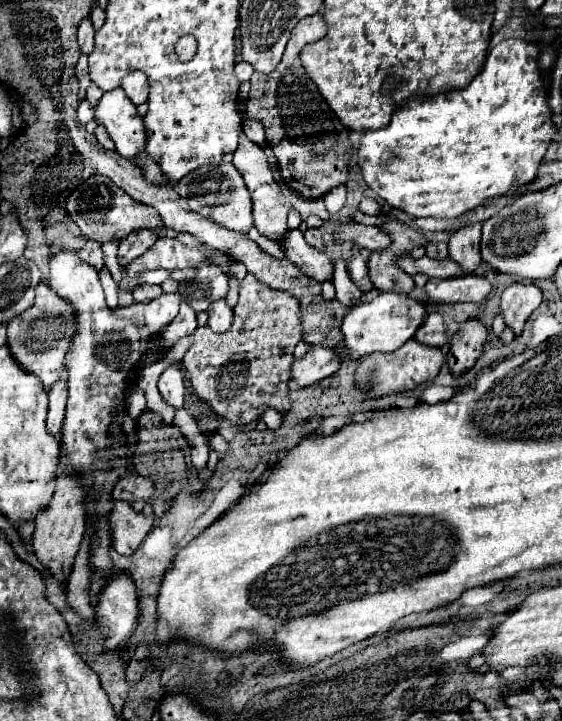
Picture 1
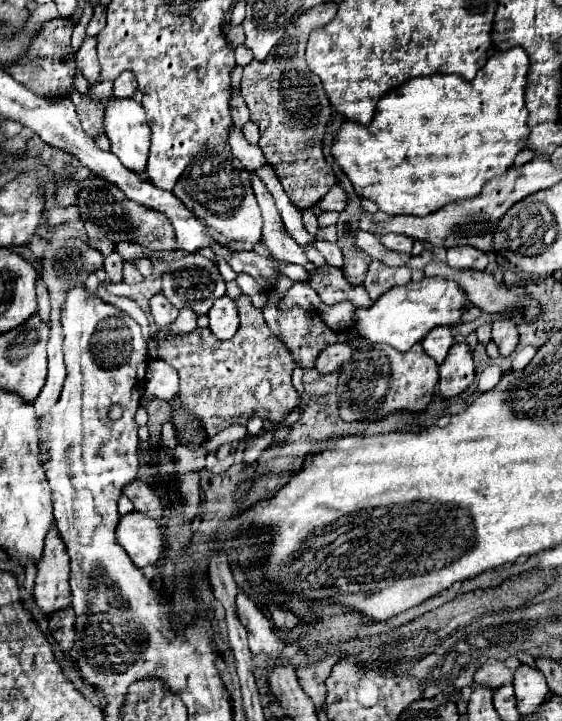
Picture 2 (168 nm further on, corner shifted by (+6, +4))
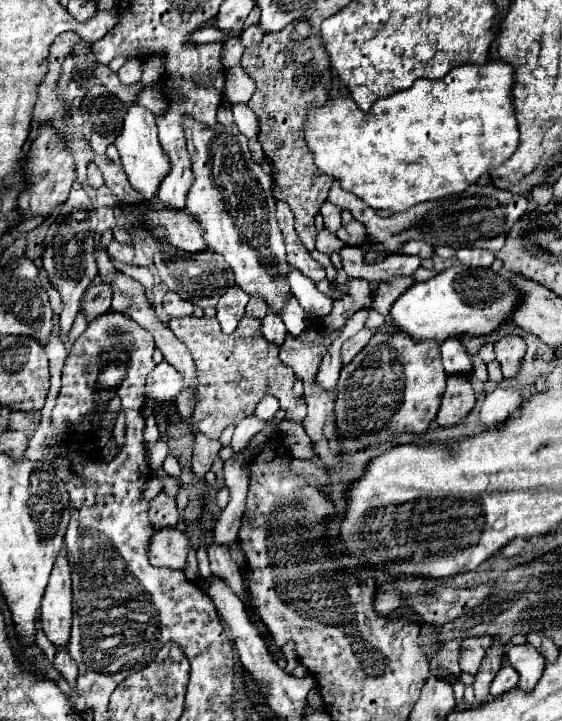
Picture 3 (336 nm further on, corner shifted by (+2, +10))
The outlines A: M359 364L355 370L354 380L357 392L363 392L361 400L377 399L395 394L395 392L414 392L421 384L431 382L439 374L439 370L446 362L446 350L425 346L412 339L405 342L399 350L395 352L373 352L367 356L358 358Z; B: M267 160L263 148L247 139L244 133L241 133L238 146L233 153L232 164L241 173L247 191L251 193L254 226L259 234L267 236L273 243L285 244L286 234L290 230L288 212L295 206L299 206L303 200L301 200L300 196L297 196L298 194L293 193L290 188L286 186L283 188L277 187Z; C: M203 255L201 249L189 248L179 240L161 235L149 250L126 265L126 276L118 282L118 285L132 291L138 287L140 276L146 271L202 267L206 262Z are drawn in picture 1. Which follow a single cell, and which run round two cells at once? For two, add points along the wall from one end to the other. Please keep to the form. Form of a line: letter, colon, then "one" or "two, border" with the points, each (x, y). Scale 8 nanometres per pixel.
A: one
B: one
C: one

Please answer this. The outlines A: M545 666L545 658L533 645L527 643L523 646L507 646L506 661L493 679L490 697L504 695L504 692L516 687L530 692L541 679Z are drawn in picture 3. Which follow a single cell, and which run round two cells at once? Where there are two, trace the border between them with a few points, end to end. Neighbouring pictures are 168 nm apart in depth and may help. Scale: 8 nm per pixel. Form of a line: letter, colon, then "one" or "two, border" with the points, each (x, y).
A: two, border (505, 664), (509, 664), (517, 672), (519, 677), (518, 686)

